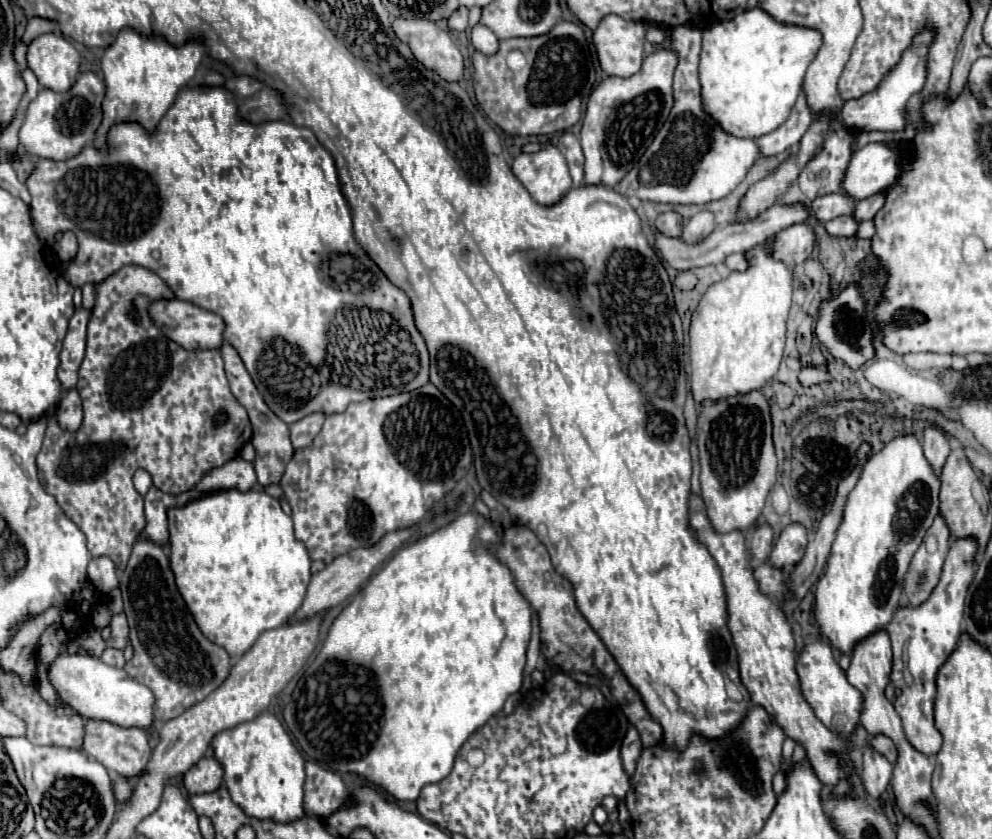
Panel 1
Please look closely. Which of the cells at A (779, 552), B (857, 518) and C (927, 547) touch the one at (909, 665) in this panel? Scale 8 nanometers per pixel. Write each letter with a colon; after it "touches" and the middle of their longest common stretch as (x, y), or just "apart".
A: apart
B: touches (892, 615)
C: touches (937, 581)

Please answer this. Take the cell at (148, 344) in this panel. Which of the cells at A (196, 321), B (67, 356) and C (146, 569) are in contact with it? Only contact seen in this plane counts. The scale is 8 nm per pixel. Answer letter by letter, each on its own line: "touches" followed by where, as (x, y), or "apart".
A: touches (168, 336)
B: touches (85, 349)
C: touches (130, 553)

